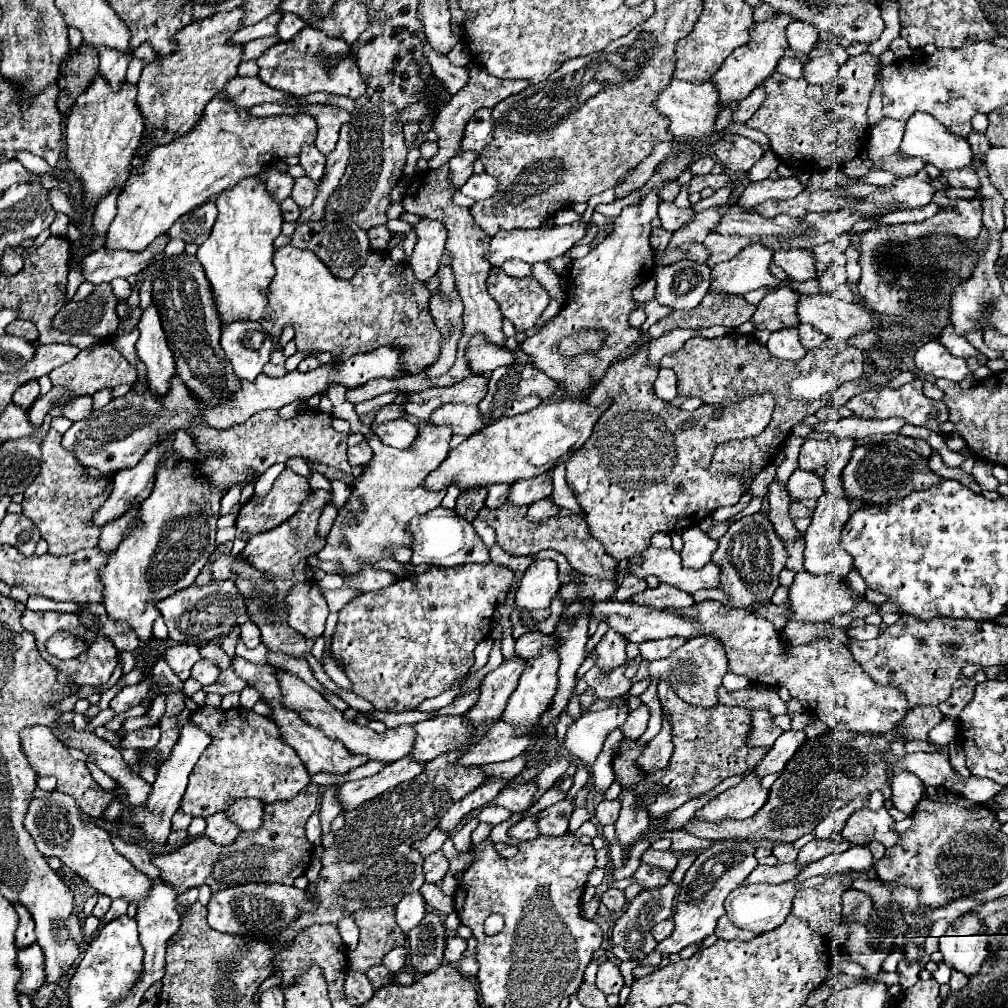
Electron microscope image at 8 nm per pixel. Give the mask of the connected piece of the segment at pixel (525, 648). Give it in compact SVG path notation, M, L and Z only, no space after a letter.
M540 632L522 634L520 638L516 638L516 654L520 658L534 658L538 656L538 650L548 642L550 644L558 642L556 634L540 634Z

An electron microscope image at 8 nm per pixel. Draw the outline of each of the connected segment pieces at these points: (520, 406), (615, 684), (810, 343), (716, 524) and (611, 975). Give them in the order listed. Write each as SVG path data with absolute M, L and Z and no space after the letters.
M526 396L526 398L522 398L522 400L516 400L510 408L508 408L508 416L514 416L514 414L522 414L522 412L528 412L528 410L532 410L532 408L536 408L540 404L540 400L538 400L538 396Z
M640 656L624 662L618 668L612 670L604 670L600 666L592 666L584 680L588 682L588 686L596 692L596 698L612 698L612 696L626 696L628 690L632 688L632 680L626 676L626 668L628 666L638 666L642 662Z
M800 324L800 326L798 326L798 332L800 332L800 342L802 342L802 346L808 348L808 350L818 348L818 346L826 340L826 336L822 336L816 328L810 328L810 324Z
M712 518L712 526L710 526L710 530L708 530L706 534L708 534L710 538L718 540L718 538L728 530L730 524L732 524L732 520L722 520L722 522L720 522L720 520L714 520L714 518Z
M602 962L596 976L596 986L604 994L618 994L624 986L624 978L620 974L620 968L614 962Z

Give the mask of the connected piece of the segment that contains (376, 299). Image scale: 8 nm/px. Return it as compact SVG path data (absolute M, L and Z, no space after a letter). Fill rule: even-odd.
M288 244L276 250L274 266L276 276L268 288L268 308L260 320L264 330L268 330L272 336L280 334L284 324L292 324L298 350L328 350L334 356L334 362L348 360L354 354L372 352L378 346L392 346L400 352L404 370L410 374L424 374L424 370L440 358L440 346L446 336L436 328L436 322L430 314L430 290L426 286L428 280L418 280L408 264L394 264L386 252L370 250L366 264L354 274L354 278L342 280L328 272L314 252L298 250ZM270 314L276 318L276 322L270 320Z

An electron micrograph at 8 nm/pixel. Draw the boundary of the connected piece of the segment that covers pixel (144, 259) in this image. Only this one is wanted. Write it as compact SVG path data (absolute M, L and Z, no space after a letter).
M162 234L142 252L108 252L100 248L82 260L82 276L92 284L112 282L118 276L130 278L144 270L158 254L164 254L168 242L170 236Z

